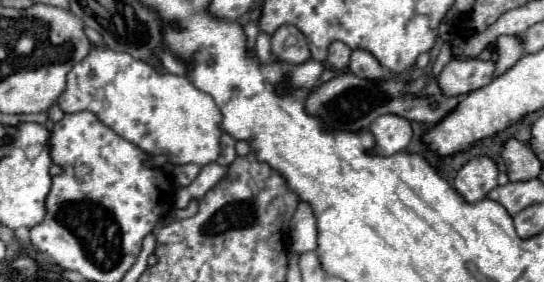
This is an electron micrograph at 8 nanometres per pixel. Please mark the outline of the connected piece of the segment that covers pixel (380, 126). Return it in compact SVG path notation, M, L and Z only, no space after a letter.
M382 115L370 125L370 133L376 139L374 149L370 153L374 155L394 155L408 147L412 139L412 127L410 121L398 117L398 115Z

